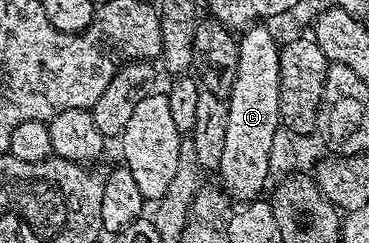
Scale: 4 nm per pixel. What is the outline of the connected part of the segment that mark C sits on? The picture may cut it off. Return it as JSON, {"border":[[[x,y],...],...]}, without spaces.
{"border":[[[255,24],[238,38],[240,64],[236,68],[236,84],[232,84],[226,103],[228,133],[224,135],[224,153],[216,171],[217,177],[222,177],[221,189],[231,199],[239,198],[237,201],[242,204],[257,199],[266,181],[271,181],[272,136],[280,128],[280,42],[266,26],[269,25]]]}

